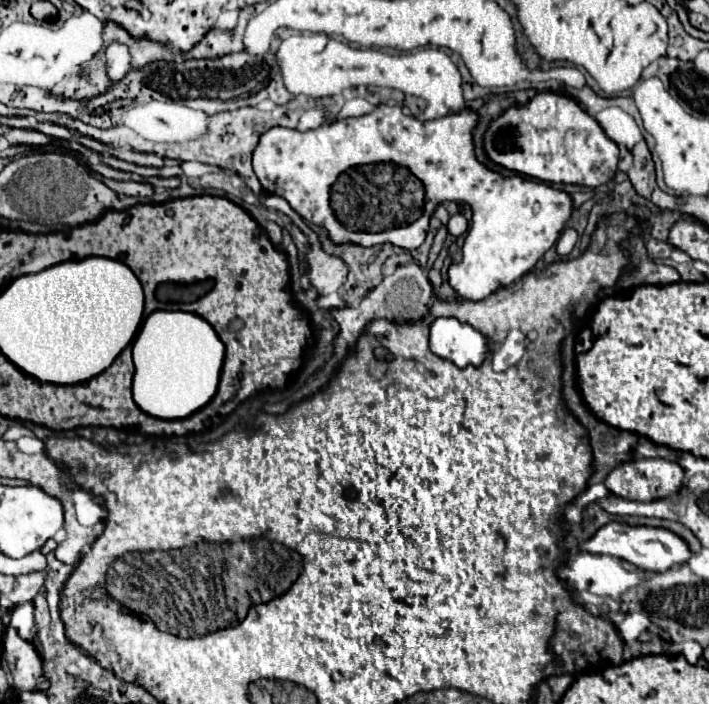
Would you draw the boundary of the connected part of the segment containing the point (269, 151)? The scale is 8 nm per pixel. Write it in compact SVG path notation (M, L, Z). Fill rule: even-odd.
M379 104L371 114L335 120L307 132L281 126L267 130L253 152L253 168L265 192L285 198L307 222L323 222L331 238L339 244L375 246L391 242L407 250L417 248L425 238L429 218L443 200L467 202L472 210L470 228L462 247L461 262L454 262L448 269L448 282L459 299L479 301L495 290L517 282L537 264L539 258L543 258L569 220L573 198L545 182L519 174L501 176L481 164L473 146L473 128L477 124L479 114L471 108L439 120L421 122L403 114L399 106ZM451 136L453 150L449 148ZM373 162L401 164L425 182L425 212L411 226L365 233L348 230L337 220L329 202L331 186L347 168Z

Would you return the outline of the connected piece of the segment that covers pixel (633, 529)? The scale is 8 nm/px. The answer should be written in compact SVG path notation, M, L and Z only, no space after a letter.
M609 522L603 528L599 528L599 532L589 538L587 542L581 544L581 550L593 552L593 554L607 554L607 556L615 556L615 558L623 558L631 564L635 564L637 568L645 568L645 570L655 570L655 572L665 572L673 566L685 564L691 558L691 550L689 544L677 536L675 532L667 530L667 528L653 528L653 526L629 526L623 522Z

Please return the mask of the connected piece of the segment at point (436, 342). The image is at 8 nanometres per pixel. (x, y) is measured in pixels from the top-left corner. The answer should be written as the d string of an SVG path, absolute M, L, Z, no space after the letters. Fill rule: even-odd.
M437 318L431 324L431 340L429 342L431 342L431 352L433 354L437 354L443 360L453 362L459 368L465 368L469 364L481 366L483 360L489 354L489 338L483 336L481 332L473 330L471 326L461 324L457 318Z

